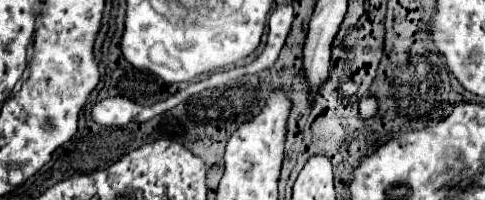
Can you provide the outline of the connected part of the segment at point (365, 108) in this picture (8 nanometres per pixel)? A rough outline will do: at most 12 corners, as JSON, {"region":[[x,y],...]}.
{"region":[[363,97],[359,103],[361,119],[373,117],[377,101]]}

